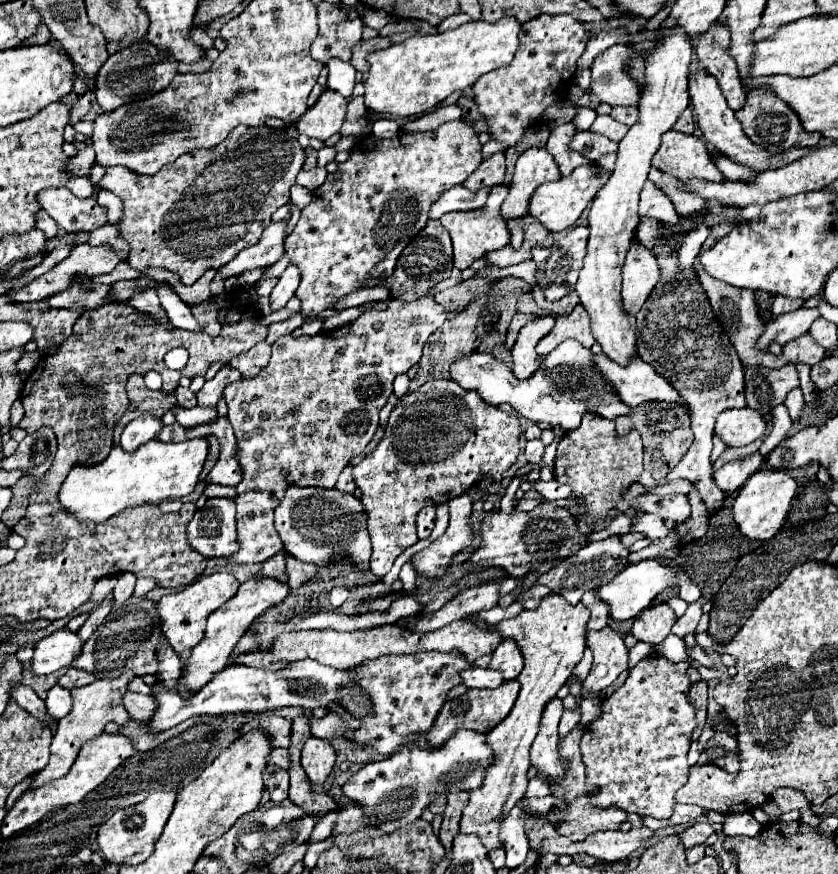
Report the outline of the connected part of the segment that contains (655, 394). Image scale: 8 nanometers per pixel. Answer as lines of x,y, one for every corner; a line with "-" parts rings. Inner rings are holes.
601,353
593,355
593,367
603,375
627,407
635,407
645,401
671,401
685,405
669,381
657,375
655,369
639,357
631,357
627,365
619,365

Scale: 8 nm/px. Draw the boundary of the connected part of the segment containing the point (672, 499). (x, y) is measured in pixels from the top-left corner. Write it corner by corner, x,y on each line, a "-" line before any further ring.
640,495
629,501
623,500
621,503
617,503
615,508
620,512
633,508
643,510
648,514
659,515
661,519
665,519
669,530
674,529
675,525
679,525
679,523
685,523
691,513
691,505
685,495

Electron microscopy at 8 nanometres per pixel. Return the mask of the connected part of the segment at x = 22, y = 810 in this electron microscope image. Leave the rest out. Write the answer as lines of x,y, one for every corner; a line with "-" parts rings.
103,733
103,735
95,737
93,741
87,741
81,747
81,751
79,751
79,755
77,755
71,771
65,777
61,777
57,781
49,781
41,789
29,789
29,791
25,791
15,801
13,809
3,819
1,835
7,839
7,837
11,837
15,833
21,833
25,829
31,829
35,823
39,823
53,809
63,807
63,805
71,805
71,803
79,803
87,793
91,793
95,787
99,787
125,759
129,759
135,753
137,753
135,743
129,737
123,737
119,733
117,735

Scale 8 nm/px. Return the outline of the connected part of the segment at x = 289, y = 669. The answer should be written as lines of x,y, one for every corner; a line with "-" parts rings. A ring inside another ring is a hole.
311,659
295,663
271,663
259,669
249,665
227,665
223,671
215,673
213,679
191,699
181,699
175,691
161,691
159,709
153,715
151,729
165,731
197,715
225,715
225,713
265,715
267,711
281,707
303,707
303,709
329,707
331,703
337,703
337,689
349,683
355,683
355,673
351,669
325,667

